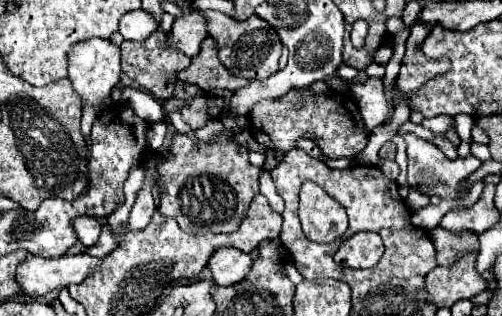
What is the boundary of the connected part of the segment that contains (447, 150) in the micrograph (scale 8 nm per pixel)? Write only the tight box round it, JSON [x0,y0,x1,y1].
[430,135,458,159]

